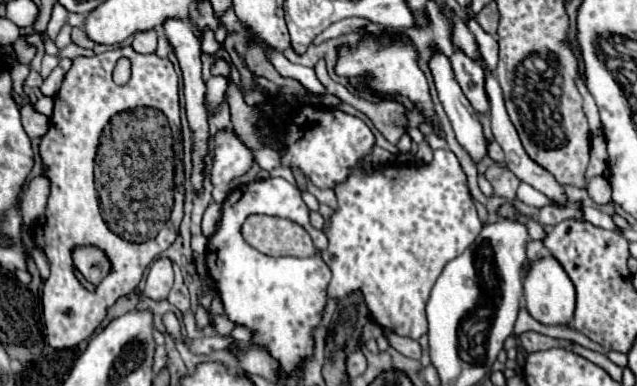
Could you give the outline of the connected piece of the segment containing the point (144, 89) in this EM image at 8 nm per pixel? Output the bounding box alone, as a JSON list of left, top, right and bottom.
[33,46,184,350]

